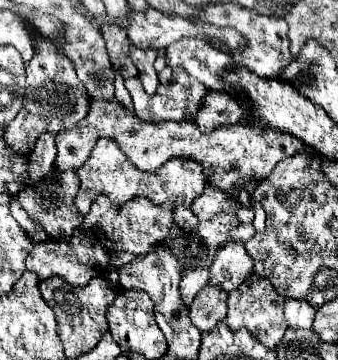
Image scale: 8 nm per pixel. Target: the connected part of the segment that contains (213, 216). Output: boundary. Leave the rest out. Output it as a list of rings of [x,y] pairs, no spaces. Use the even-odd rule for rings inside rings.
[[[205,187],[203,195],[195,199],[191,209],[199,217],[195,233],[199,233],[203,241],[211,245],[211,257],[207,257],[211,263],[215,251],[229,239],[229,231],[239,225],[235,217],[235,205],[231,205],[231,201],[227,201],[227,197],[223,197],[223,193],[217,189]]]

